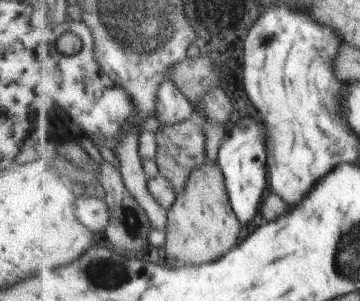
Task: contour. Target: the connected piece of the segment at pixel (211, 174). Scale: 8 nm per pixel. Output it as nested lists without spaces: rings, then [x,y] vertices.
[[[209,162],[194,169],[189,178],[186,190],[178,195],[177,203],[170,209],[170,222],[167,231],[168,242],[166,243],[166,253],[181,265],[203,265],[221,260],[233,247],[239,245],[243,233],[243,223],[239,221],[239,216],[235,211],[233,201],[228,188],[226,173],[220,164]]]

